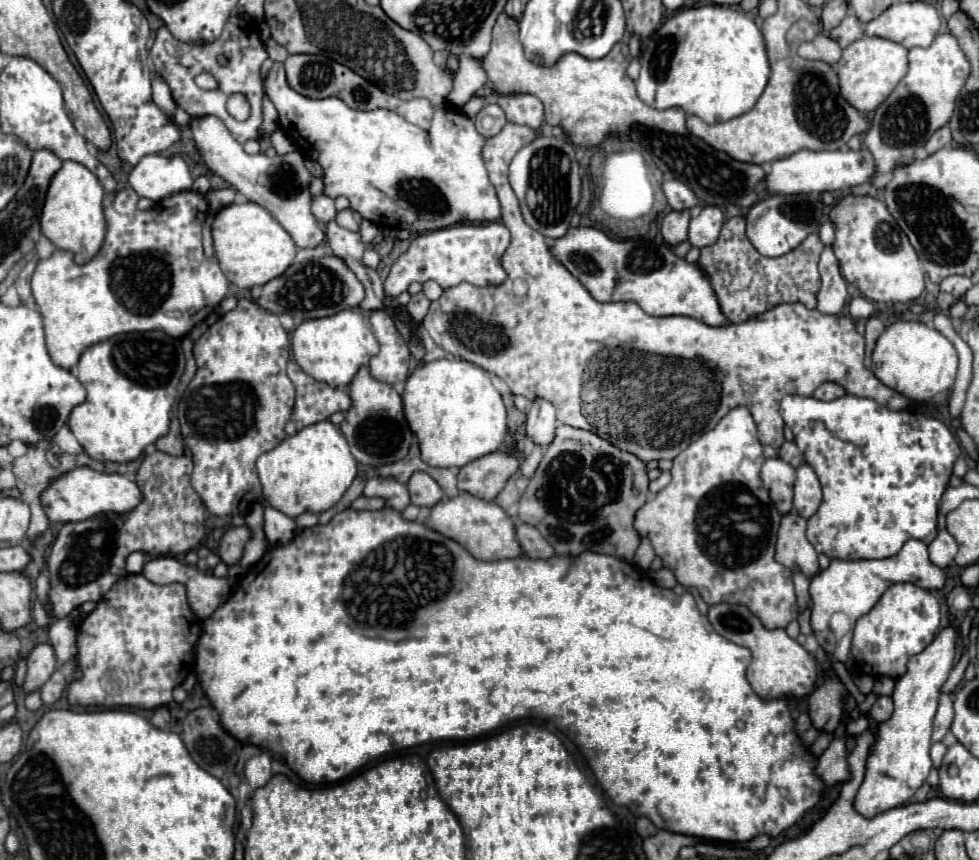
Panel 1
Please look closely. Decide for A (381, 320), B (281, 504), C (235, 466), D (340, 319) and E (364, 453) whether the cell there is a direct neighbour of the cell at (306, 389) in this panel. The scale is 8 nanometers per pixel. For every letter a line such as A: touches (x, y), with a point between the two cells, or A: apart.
A: apart
B: touches (307, 426)
C: touches (294, 395)
D: touches (313, 376)
E: touches (350, 400)

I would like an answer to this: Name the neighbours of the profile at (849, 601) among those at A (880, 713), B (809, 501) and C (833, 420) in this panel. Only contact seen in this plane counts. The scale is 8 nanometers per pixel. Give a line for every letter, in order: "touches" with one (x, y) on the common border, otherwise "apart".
A: apart
B: apart
C: touches (886, 556)

